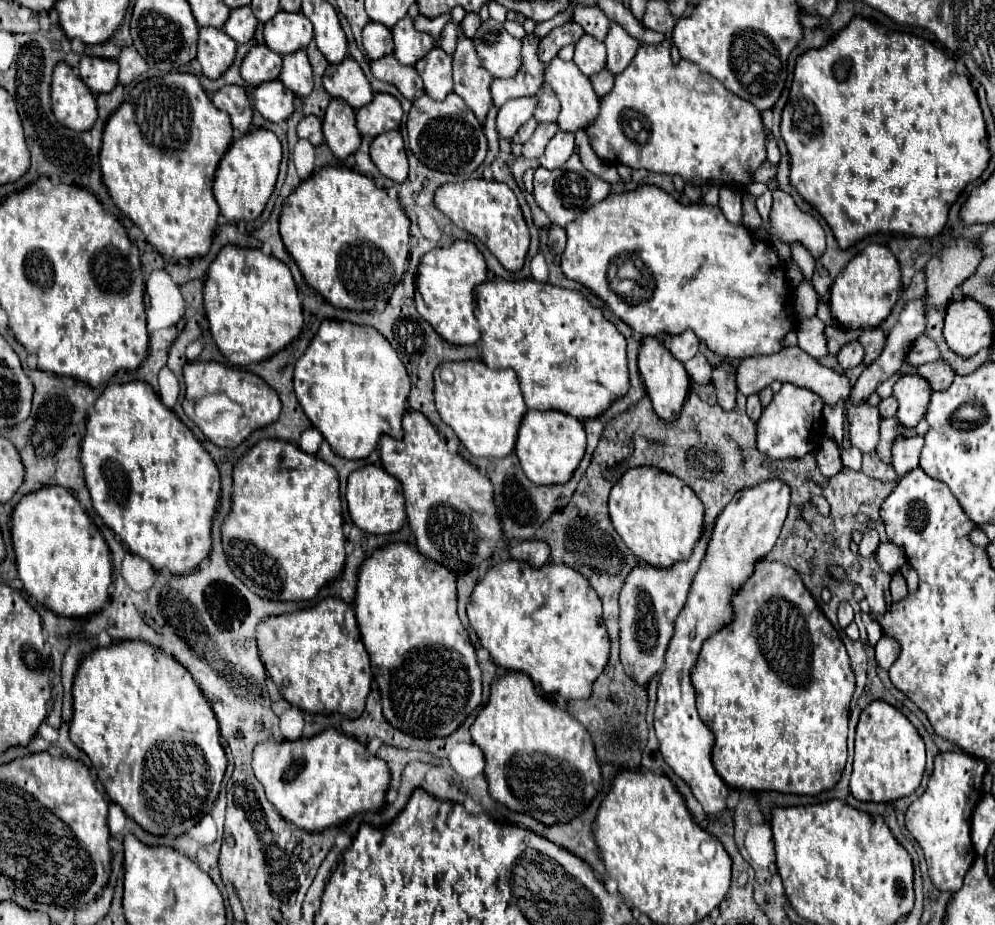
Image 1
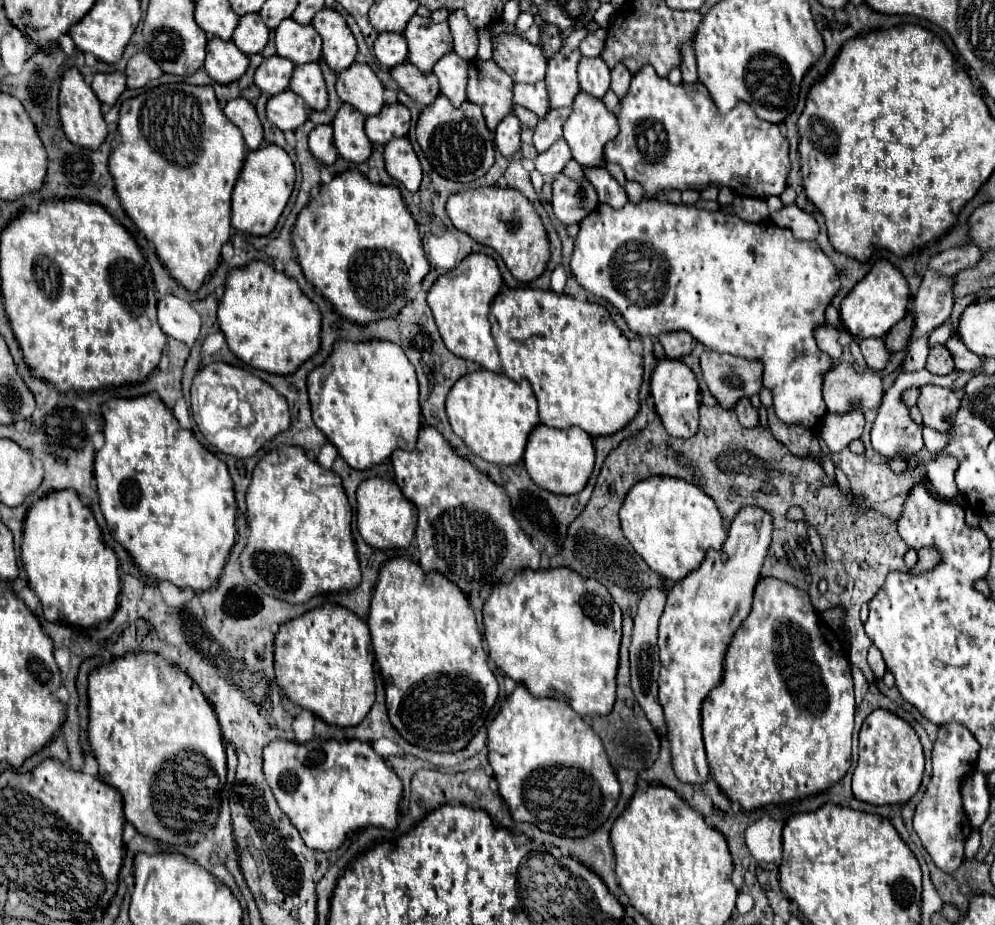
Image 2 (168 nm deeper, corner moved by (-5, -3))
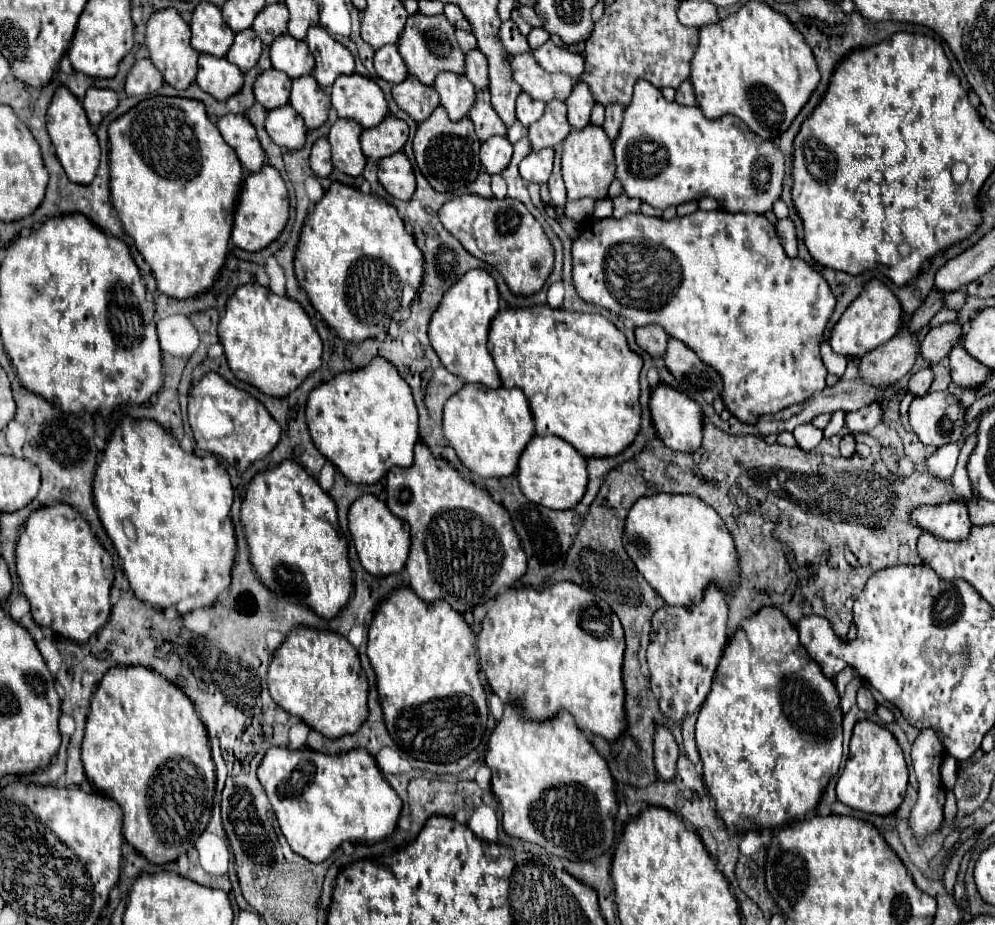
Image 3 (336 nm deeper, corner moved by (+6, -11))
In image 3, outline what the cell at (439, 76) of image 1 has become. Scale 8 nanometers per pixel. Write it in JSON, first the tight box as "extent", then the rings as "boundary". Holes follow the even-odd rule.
{"extent":[435,73,475,121],"boundary":[[[441,73],[435,79],[435,91],[441,97],[441,105],[447,109],[451,121],[461,121],[469,115],[469,109],[475,103],[475,87],[465,75]]]}

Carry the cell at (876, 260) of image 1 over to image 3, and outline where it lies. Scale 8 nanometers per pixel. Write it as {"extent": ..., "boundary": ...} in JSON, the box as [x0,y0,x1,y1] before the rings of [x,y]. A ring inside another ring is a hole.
{"extent":[829,279,903,359],"boundary":[[[873,279],[865,285],[861,295],[845,309],[843,317],[839,319],[839,323],[835,325],[835,329],[831,333],[829,345],[833,347],[835,353],[839,353],[843,357],[849,357],[849,359],[857,357],[859,359],[865,353],[879,347],[881,343],[895,337],[899,333],[899,327],[901,327],[901,317],[903,317],[903,311],[901,311],[897,297],[889,291],[887,285]]]}

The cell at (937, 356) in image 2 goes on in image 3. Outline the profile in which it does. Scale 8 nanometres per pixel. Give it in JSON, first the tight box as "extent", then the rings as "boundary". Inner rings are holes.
{"extent":[921,323,961,365],"boundary":[[[943,323],[927,331],[927,335],[921,341],[921,357],[925,357],[931,365],[941,361],[953,345],[957,345],[961,339],[961,323]]]}

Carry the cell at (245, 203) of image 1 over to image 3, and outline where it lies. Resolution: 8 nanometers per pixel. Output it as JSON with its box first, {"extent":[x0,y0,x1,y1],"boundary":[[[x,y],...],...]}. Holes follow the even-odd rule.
{"extent":[231,165,289,253],"boundary":[[[265,165],[257,175],[249,175],[241,187],[237,205],[239,207],[235,209],[235,223],[231,233],[233,243],[251,253],[271,245],[283,233],[289,219],[289,195],[279,171],[271,165]]]}

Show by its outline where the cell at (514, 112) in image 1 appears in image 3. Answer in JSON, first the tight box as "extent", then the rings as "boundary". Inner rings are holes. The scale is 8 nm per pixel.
{"extent":[481,137,513,175],"boundary":[[[491,137],[481,145],[481,165],[489,175],[501,173],[511,161],[513,145],[505,137]]]}

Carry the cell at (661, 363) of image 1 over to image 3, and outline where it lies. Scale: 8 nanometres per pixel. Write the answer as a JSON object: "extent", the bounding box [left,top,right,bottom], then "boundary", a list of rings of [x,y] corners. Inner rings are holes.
{"extent":[649,385,703,453],"boundary":[[[659,385],[651,393],[649,407],[651,407],[651,417],[653,417],[653,425],[657,429],[657,435],[669,449],[673,449],[677,453],[693,453],[701,447],[701,443],[703,443],[703,411],[701,411],[699,403],[695,403],[691,397],[675,391],[669,385]]]}

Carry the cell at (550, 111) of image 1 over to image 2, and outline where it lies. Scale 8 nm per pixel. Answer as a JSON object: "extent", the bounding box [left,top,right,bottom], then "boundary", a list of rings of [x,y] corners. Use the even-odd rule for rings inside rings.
{"extent":[546,29,586,109],"boundary":[[[578,29],[576,33],[568,35],[568,47],[548,63],[546,69],[546,87],[548,87],[548,97],[550,97],[550,109],[560,109],[560,107],[570,107],[572,99],[576,97],[578,87],[578,77],[576,77],[576,65],[580,61],[580,51],[578,43],[586,37],[584,29]]]}

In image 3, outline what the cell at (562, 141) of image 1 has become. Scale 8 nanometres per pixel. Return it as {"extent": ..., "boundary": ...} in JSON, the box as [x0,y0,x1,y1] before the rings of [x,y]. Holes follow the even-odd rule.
{"extent":[519,149,553,183],"boundary":[[[553,149],[531,151],[521,163],[519,173],[527,183],[547,183],[553,171]]]}

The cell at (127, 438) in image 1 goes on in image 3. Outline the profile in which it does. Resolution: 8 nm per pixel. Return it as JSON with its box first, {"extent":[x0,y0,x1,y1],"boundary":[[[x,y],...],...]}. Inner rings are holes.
{"extent":[93,419,237,615],"boundary":[[[125,419],[107,441],[95,471],[93,493],[103,527],[141,603],[157,605],[159,609],[175,609],[179,615],[185,615],[197,607],[211,607],[219,593],[231,585],[231,569],[237,551],[235,529],[229,517],[233,489],[225,467],[215,457],[201,459],[193,453],[185,453],[179,441],[173,439],[169,431],[161,431],[157,423],[133,423]]]}

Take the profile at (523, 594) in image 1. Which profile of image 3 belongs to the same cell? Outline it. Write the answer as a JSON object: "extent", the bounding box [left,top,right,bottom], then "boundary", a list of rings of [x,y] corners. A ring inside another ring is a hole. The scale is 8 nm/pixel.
{"extent":[477,581,627,741],"boundary":[[[567,581],[543,591],[535,591],[531,587],[505,591],[491,603],[483,619],[477,649],[481,657],[481,671],[487,675],[491,691],[499,695],[503,705],[515,705],[521,709],[525,719],[547,721],[559,711],[569,711],[585,733],[601,735],[607,741],[619,739],[627,729],[625,685],[621,671],[625,653],[623,627],[613,609],[591,591]]]}

